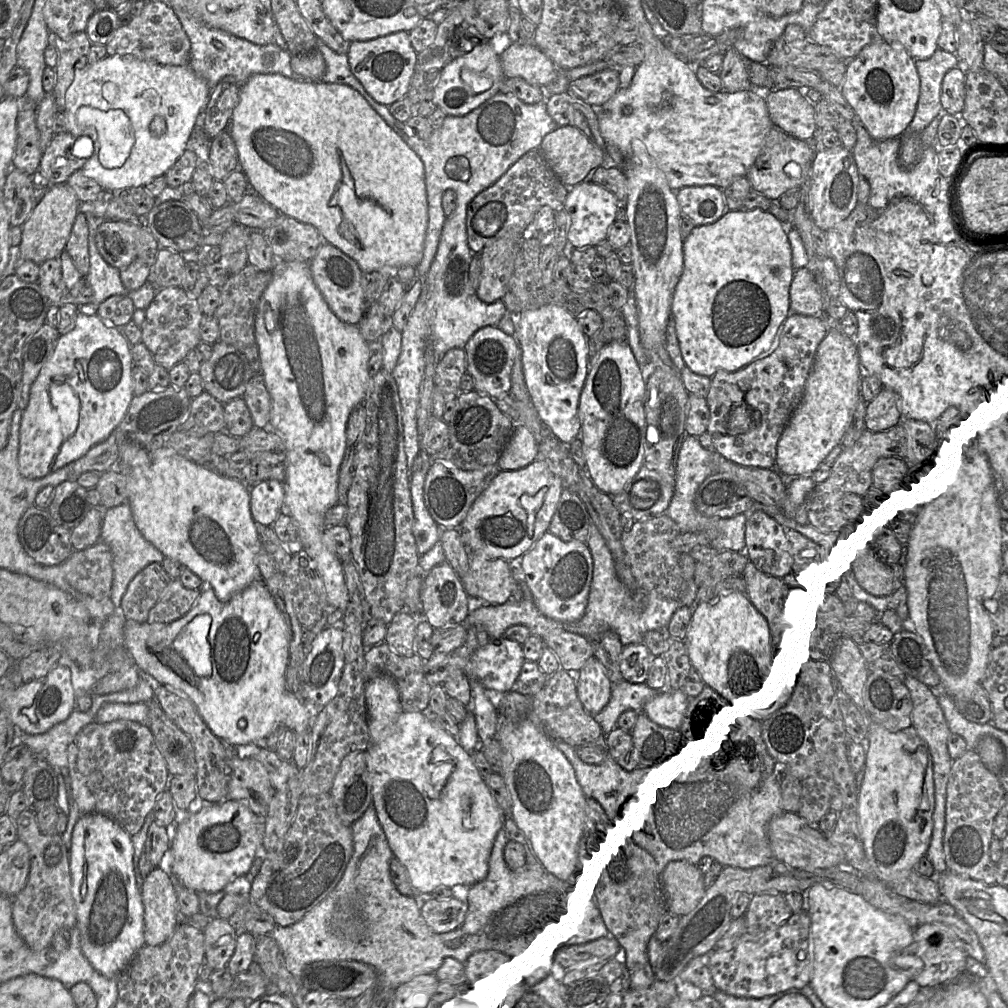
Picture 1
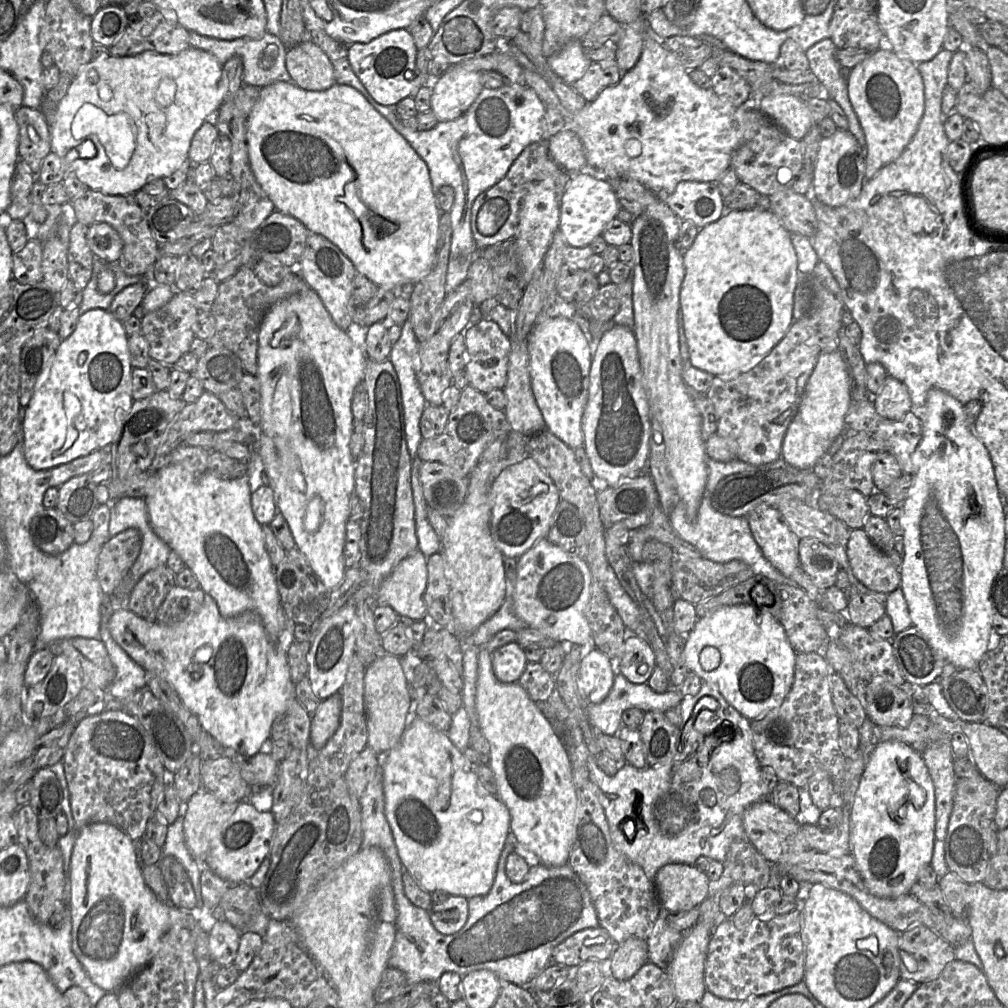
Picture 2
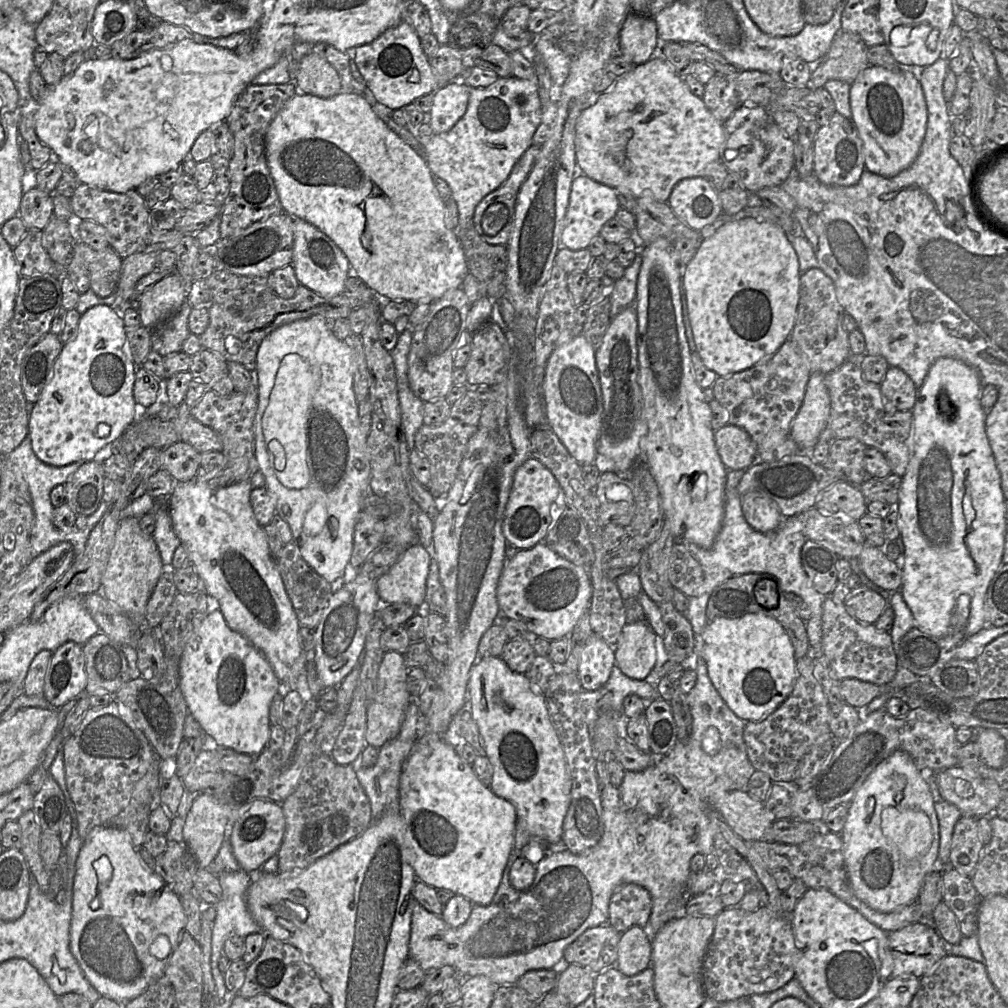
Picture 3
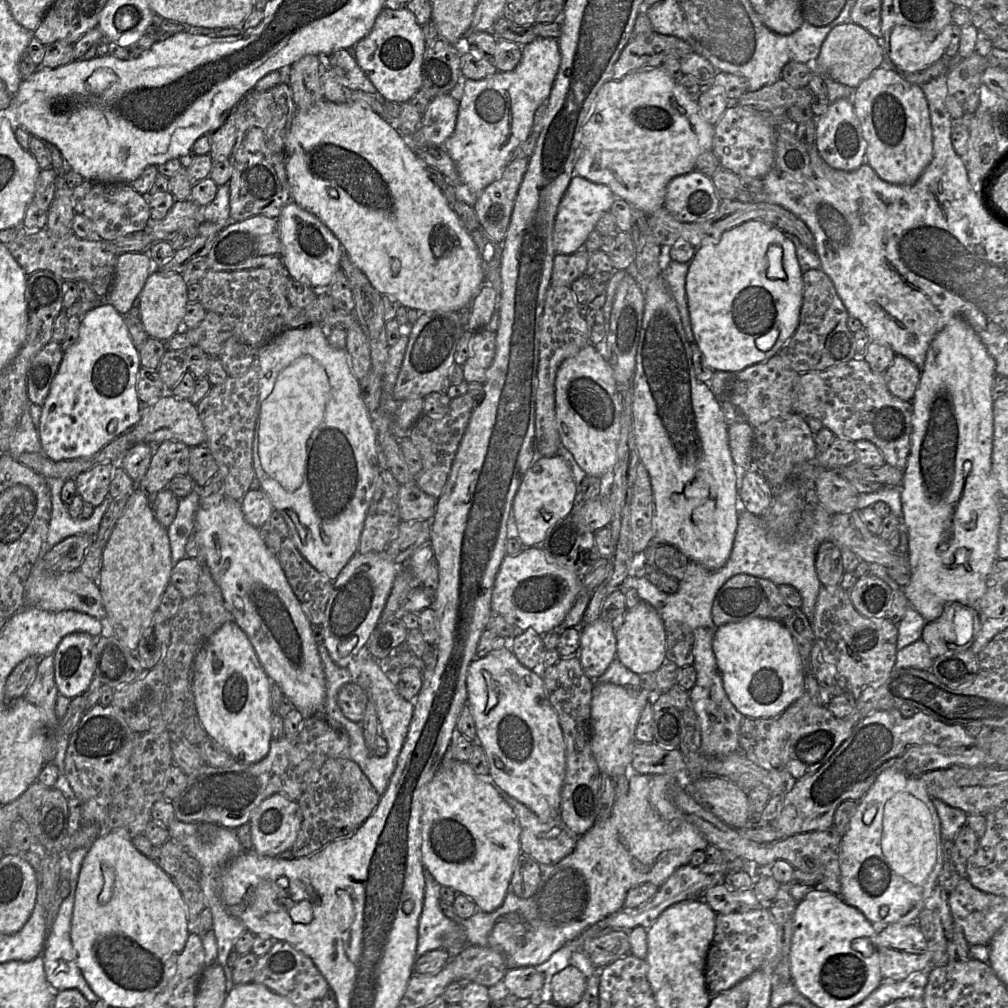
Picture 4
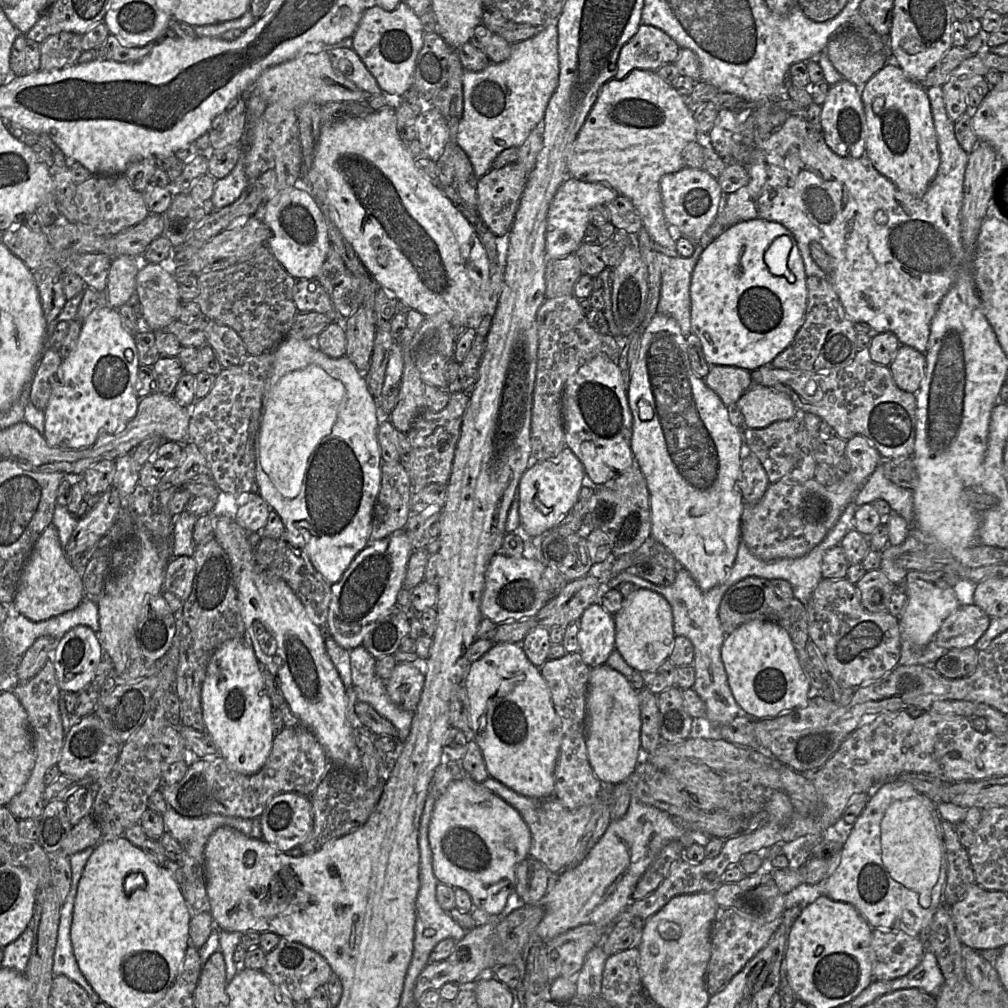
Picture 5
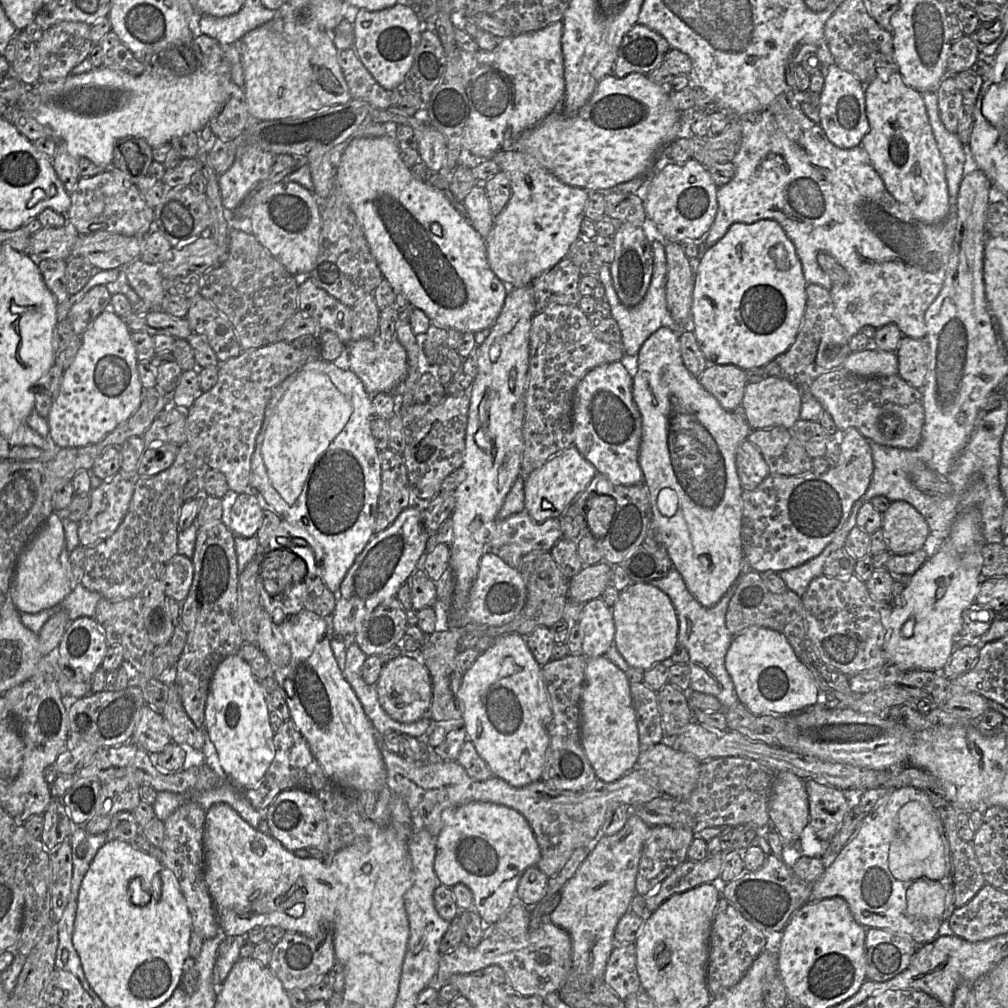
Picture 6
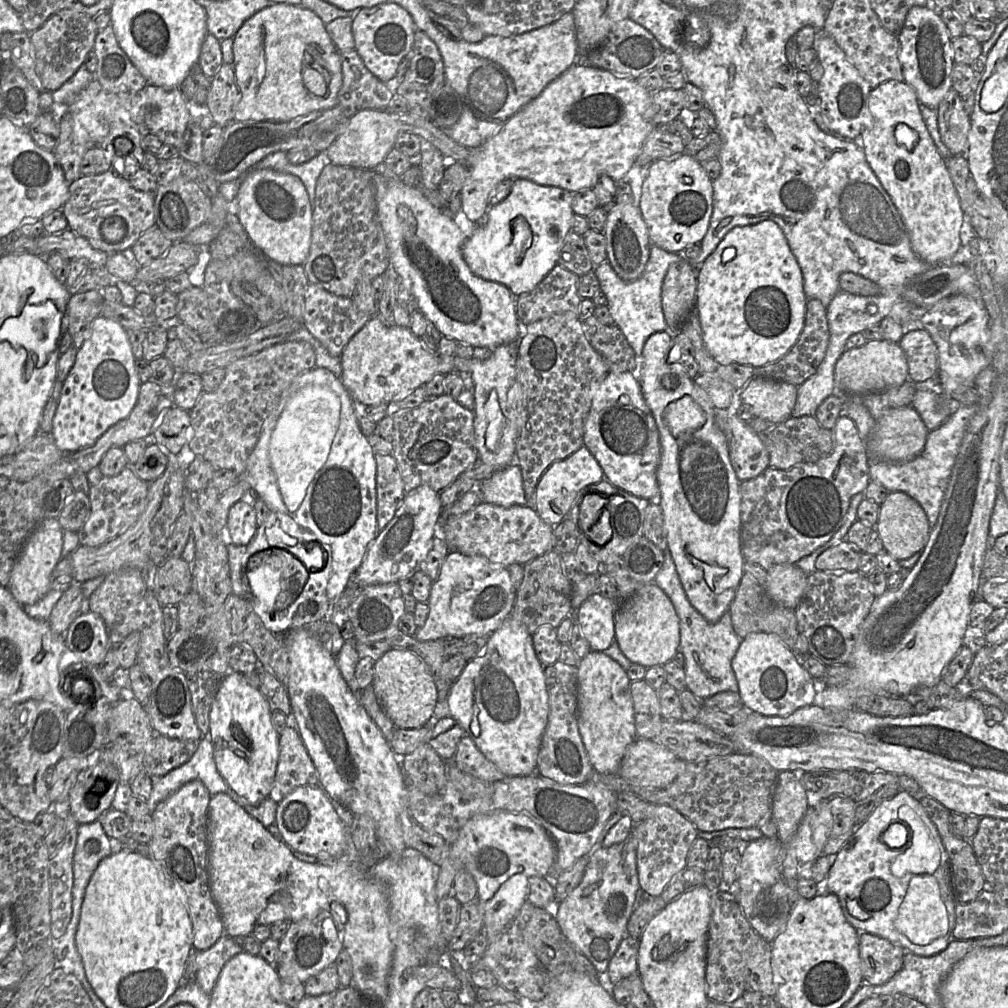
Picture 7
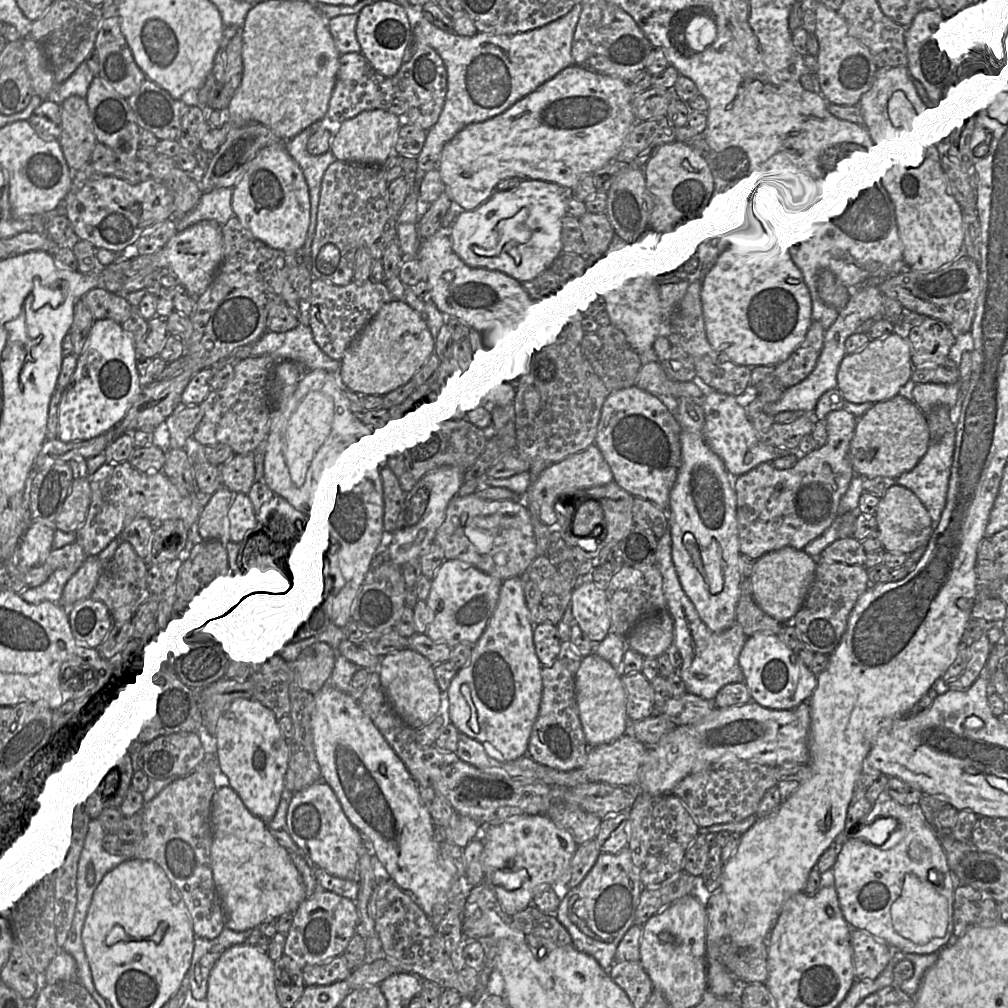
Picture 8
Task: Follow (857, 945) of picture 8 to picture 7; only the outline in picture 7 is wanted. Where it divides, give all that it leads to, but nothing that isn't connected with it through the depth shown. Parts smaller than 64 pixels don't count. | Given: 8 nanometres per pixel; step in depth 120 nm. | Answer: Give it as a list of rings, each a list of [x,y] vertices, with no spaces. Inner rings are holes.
[[[859,932],[863,981],[878,986],[886,983],[903,967],[905,950],[880,936]]]

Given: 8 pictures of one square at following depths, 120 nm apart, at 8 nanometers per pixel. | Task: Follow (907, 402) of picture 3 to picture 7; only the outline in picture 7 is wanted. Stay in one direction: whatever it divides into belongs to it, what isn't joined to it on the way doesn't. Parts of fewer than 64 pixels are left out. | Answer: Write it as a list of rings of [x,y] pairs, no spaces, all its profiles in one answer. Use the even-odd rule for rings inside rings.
[[[910,330],[898,343],[907,358],[909,380],[914,383],[923,383],[937,375],[937,347],[928,331]]]

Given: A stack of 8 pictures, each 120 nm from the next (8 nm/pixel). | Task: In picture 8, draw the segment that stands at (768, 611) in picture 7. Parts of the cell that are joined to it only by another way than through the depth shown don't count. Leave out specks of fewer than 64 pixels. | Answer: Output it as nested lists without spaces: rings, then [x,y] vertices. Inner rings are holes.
[[[749,578],[742,579],[741,595],[736,606],[735,620],[741,625],[747,637],[757,632],[778,635],[785,625],[767,615],[758,607],[751,593]]]

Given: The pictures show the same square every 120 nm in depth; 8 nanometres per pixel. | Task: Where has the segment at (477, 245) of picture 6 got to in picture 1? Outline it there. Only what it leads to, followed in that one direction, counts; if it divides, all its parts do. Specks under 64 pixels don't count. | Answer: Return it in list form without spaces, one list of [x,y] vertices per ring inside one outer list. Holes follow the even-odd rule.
[[[278,73],[254,74],[240,87],[239,101],[233,110],[228,131],[236,145],[239,169],[243,171],[249,182],[248,192],[255,192],[280,214],[315,227],[324,242],[352,258],[364,273],[396,271],[404,265],[416,269],[421,262],[428,226],[423,162],[354,88],[345,84],[322,81],[292,80]]]

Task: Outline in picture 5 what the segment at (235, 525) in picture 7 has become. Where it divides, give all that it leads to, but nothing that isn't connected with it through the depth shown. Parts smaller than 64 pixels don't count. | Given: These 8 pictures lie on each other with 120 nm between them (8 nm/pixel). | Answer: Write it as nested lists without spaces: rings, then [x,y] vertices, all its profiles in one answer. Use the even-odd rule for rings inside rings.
[[[250,491],[238,498],[235,521],[247,532],[261,532],[270,512],[270,506],[261,495]]]

